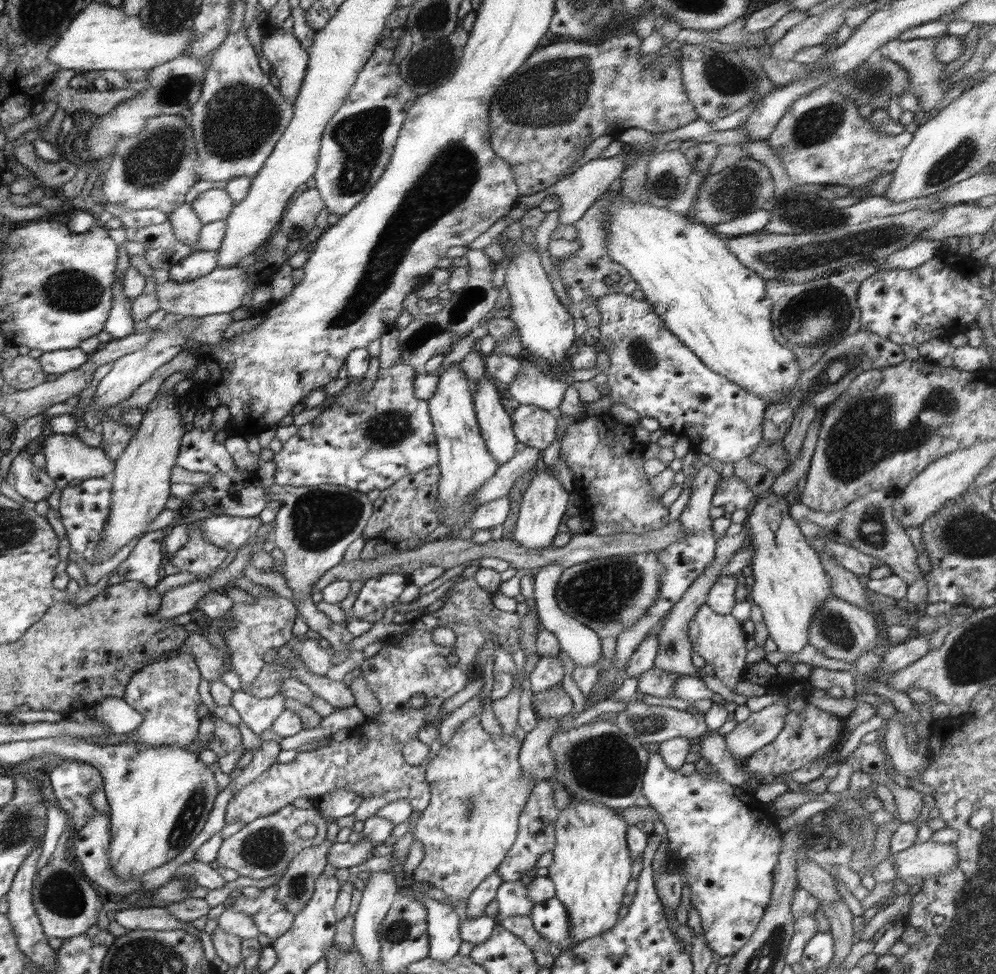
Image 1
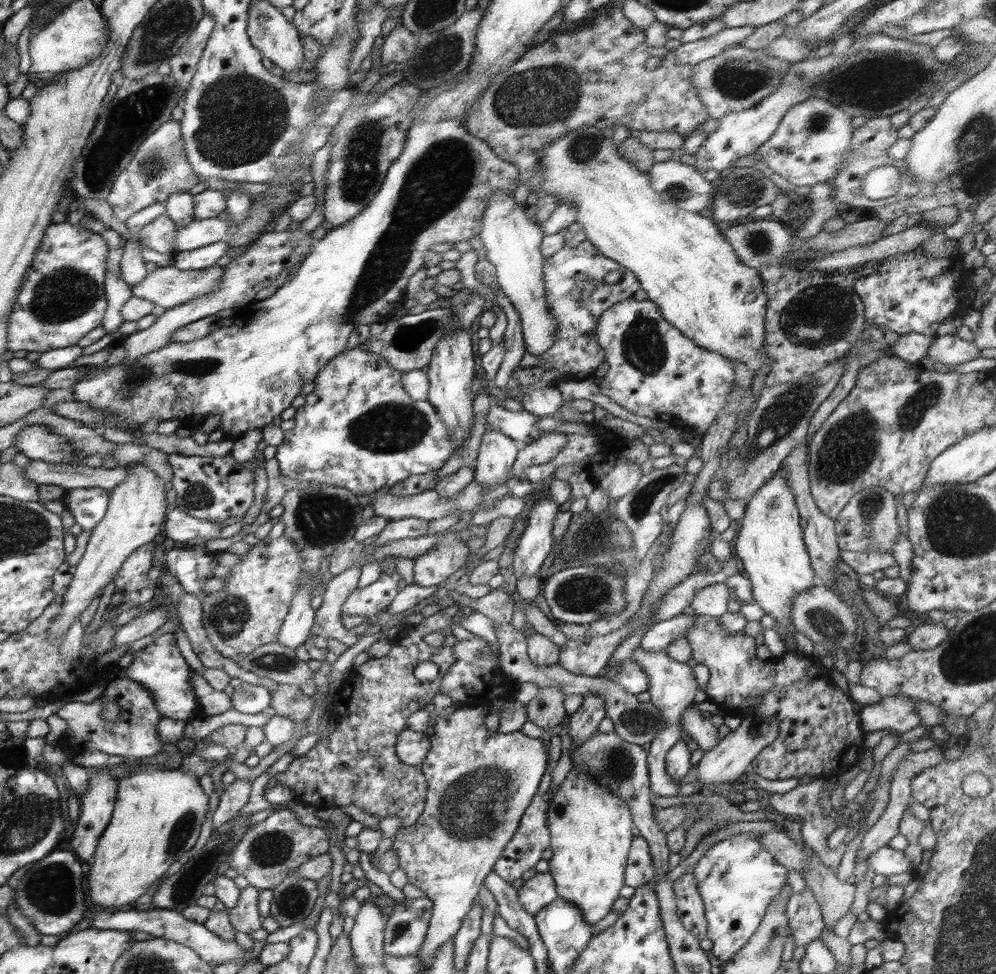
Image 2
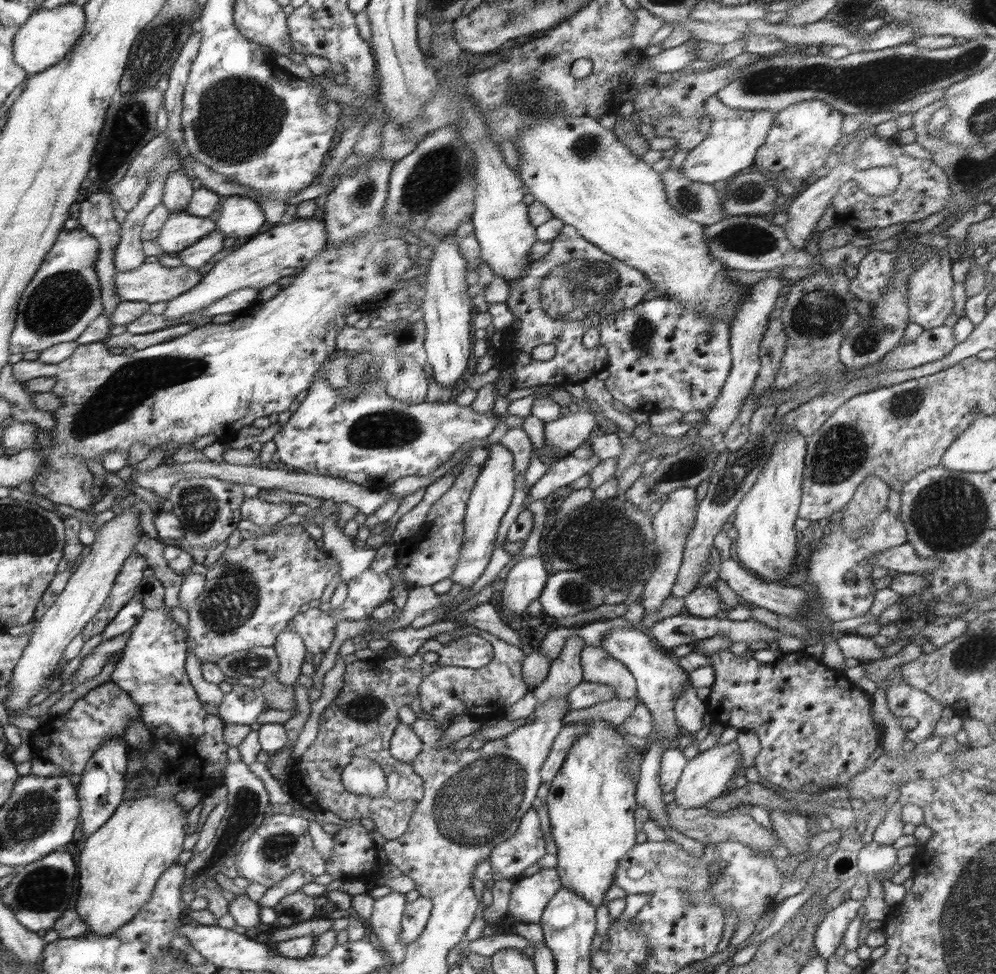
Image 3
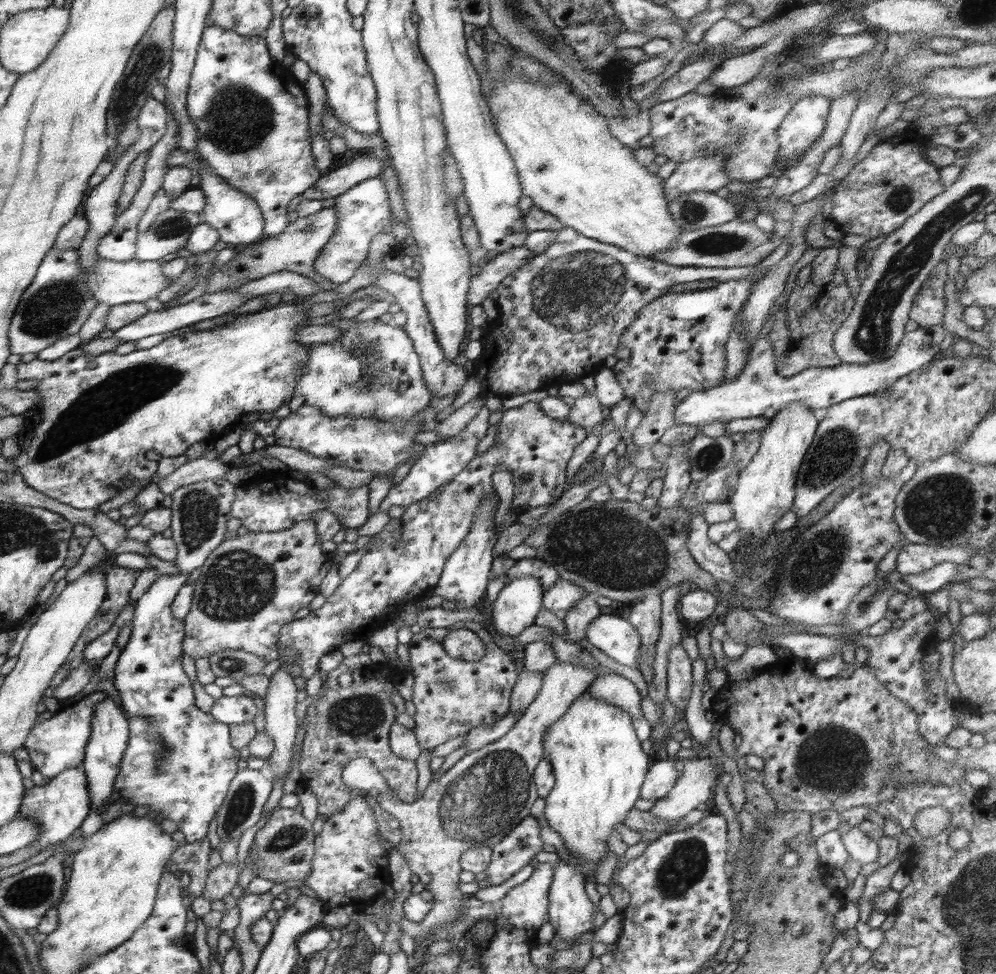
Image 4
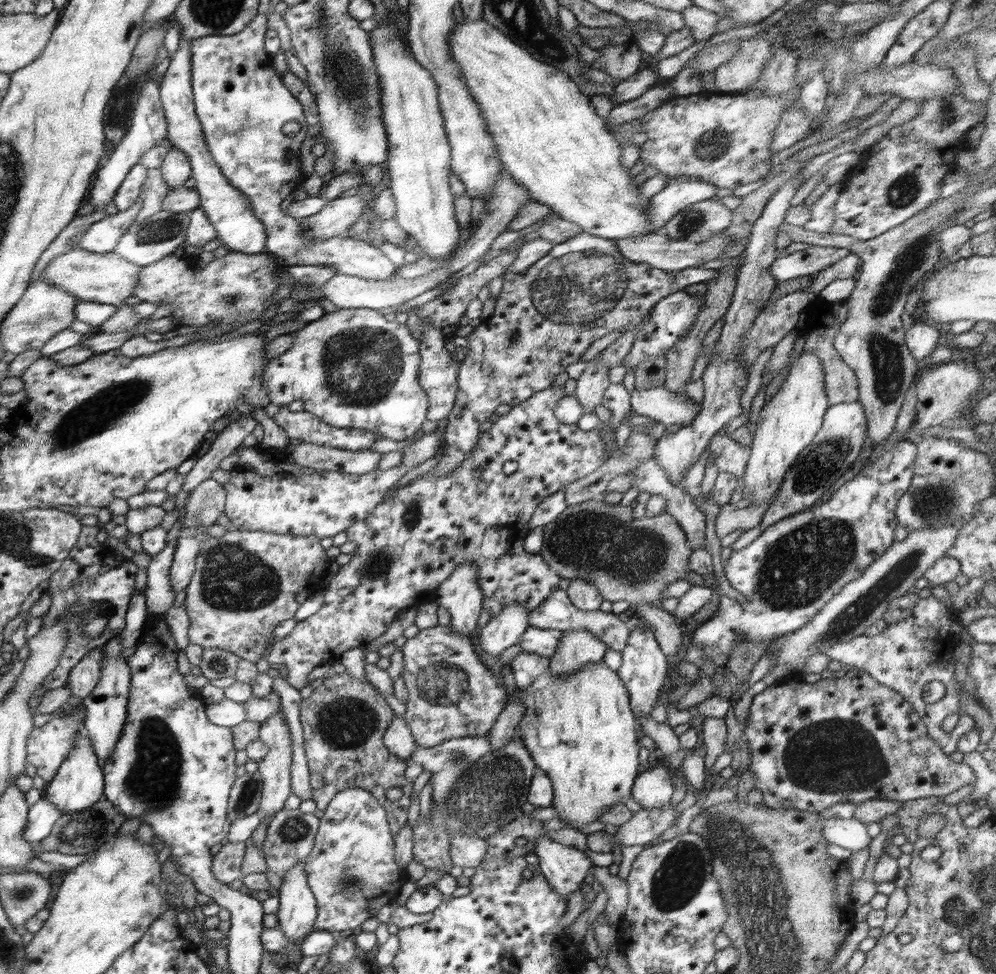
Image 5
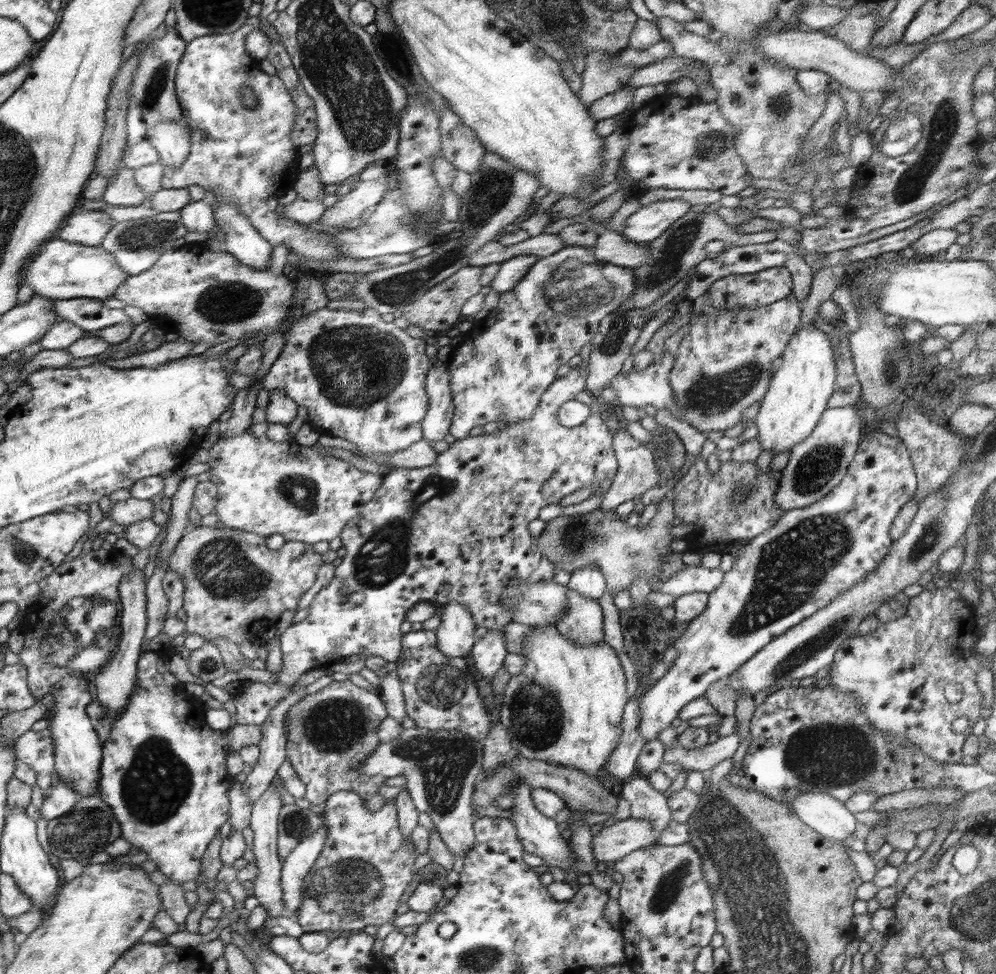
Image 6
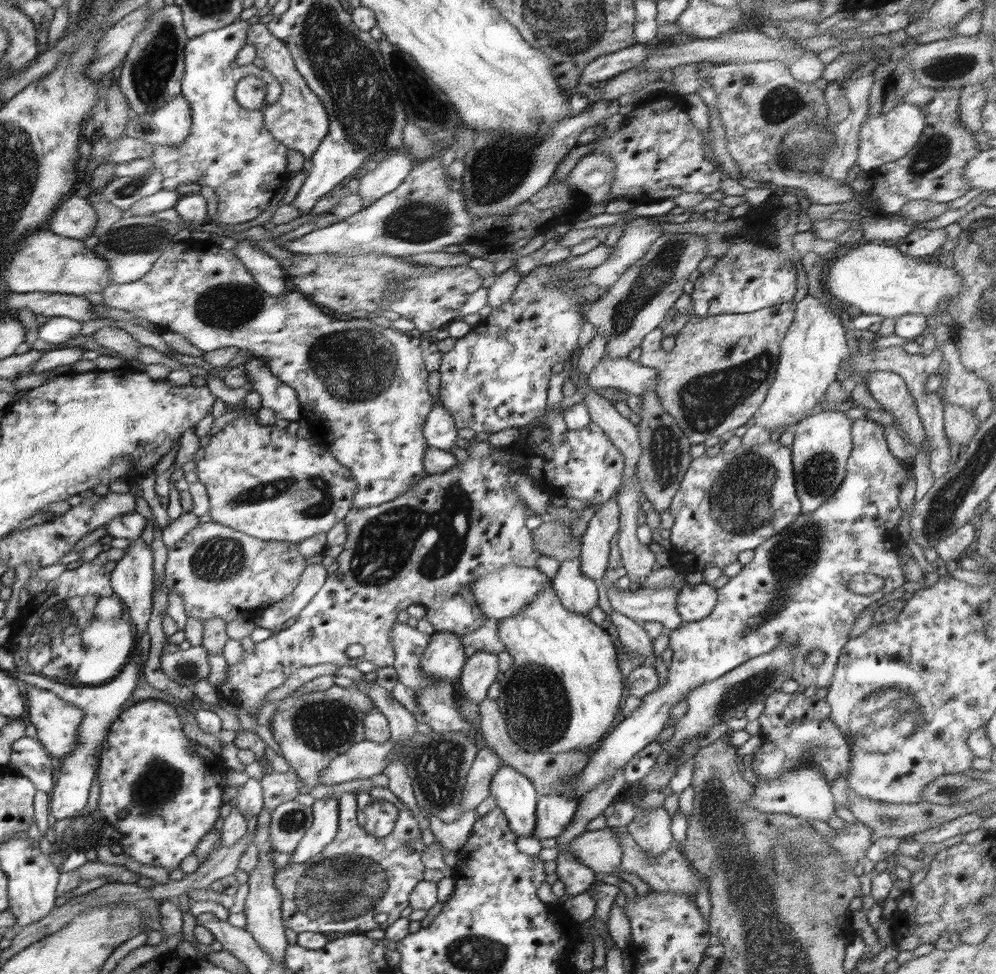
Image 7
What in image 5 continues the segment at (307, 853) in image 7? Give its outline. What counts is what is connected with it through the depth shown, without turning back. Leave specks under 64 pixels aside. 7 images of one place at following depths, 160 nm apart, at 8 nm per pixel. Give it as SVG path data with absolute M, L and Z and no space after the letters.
M305 860L292 867L283 877L279 889L280 906L275 912L278 927L286 939L299 945L314 931L316 900L307 884Z

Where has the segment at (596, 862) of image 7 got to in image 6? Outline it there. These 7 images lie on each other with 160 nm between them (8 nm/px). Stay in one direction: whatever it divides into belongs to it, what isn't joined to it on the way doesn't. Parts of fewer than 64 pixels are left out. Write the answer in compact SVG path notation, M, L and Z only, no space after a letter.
M629 817L616 821L593 836L592 850L597 862L612 866L627 854L656 843L658 839L659 832L653 829L648 819Z

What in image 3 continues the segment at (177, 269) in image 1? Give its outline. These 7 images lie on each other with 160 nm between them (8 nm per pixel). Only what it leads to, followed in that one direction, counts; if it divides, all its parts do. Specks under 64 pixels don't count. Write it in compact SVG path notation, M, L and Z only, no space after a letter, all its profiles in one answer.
M215 230L210 234L207 234L200 241L195 242L188 249L184 249L177 254L177 257L182 261L182 265L186 265L191 268L198 268L208 264L220 250L223 249L223 243L225 239L224 233L219 230Z

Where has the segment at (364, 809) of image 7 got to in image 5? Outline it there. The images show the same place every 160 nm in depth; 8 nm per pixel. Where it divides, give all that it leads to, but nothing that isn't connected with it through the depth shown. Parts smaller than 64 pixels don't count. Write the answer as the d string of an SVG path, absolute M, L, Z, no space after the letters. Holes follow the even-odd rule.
M331 673L324 683L312 691L312 694L300 703L300 718L303 726L304 750L309 766L310 784L312 785L312 800L316 802L318 810L324 810L330 801L346 789L364 789L386 809L391 833L399 833L401 826L407 824L407 809L411 803L414 783L404 777L407 763L392 754L383 743L383 734L390 721L395 717L388 701L370 683L354 680L350 674ZM330 687L336 687L332 692ZM388 788L401 788L403 795L398 801L386 799Z

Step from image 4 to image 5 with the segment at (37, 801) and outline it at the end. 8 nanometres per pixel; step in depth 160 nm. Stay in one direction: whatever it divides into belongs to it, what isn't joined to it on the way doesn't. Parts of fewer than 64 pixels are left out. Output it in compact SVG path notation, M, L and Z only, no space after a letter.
M83 728L82 731L79 731L72 753L63 762L59 773L49 783L46 783L42 795L64 815L69 812L80 812L95 805L102 798L105 785L103 767L92 746L89 732Z

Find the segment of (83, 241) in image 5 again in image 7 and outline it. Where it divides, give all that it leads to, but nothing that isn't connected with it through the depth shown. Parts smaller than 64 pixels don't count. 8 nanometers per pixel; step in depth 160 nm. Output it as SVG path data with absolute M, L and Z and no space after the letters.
M72 196L60 204L51 217L49 229L66 238L82 240L92 234L98 222L98 215L88 199Z

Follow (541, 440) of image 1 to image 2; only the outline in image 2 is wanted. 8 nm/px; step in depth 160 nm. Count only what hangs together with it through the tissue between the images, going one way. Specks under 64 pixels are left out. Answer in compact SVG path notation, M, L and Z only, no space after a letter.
M496 404L490 406L488 414L486 414L485 430L488 428L496 428L502 434L506 434L509 438L516 441L518 444L532 443L540 437L543 431L536 426L538 416L527 412L526 409L520 412L512 412L506 408L500 407Z

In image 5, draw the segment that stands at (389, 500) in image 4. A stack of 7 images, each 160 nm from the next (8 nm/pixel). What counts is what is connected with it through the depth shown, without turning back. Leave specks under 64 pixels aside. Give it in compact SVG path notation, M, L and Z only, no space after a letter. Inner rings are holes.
M580 232L575 234L572 238L566 239L564 242L556 243L553 245L552 250L546 255L536 261L526 272L522 274L515 273L514 271L508 271L503 275L503 287L501 293L495 297L495 309L494 313L488 318L479 321L475 324L475 329L473 333L468 337L468 353L464 356L464 359L460 361L460 368L458 373L458 392L455 399L454 408L448 418L448 425L444 431L445 433L445 454L442 454L440 462L431 469L430 472L436 473L436 475L446 475L450 471L460 467L462 461L468 459L470 453L472 453L473 447L476 447L478 443L478 438L481 436L480 425L488 420L489 416L494 414L495 410L501 404L508 404L512 407L516 404L528 401L528 398L532 398L534 394L542 390L551 388L556 376L560 372L564 371L567 366L570 366L573 362L578 362L581 360L582 354L602 336L614 332L619 328L623 328L622 332L630 332L634 330L637 324L640 324L642 320L649 316L651 308L660 302L660 299L666 298L669 294L683 291L686 286L690 284L698 284L699 282L706 283L709 280L713 280L719 276L719 272L716 269L706 269L702 267L692 267L685 268L680 272L675 272L674 274L666 272L665 270L654 268L650 264L646 263L635 263L630 262L625 256L622 256L619 248L617 247L617 242L613 240L608 240L605 238L600 238L599 236L592 236L591 234ZM812 245L805 250L779 255L767 272L777 283L786 282L792 278L817 274L850 253L847 248Z

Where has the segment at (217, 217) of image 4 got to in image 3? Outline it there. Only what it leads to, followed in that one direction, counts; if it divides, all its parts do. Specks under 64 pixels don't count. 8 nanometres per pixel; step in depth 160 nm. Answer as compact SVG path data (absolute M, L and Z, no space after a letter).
M239 195L228 196L218 219L213 214L210 218L217 222L217 230L223 232L226 238L252 238L266 224L262 207L253 199Z

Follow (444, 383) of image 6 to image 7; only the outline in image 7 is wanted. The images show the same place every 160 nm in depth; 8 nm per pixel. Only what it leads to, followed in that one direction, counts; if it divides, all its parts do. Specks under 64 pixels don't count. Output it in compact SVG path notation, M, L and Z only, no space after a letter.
M442 402L436 403L432 408L432 412L428 414L424 422L423 430L429 446L444 452L451 452L453 446L456 445L458 429L448 409L442 406Z

